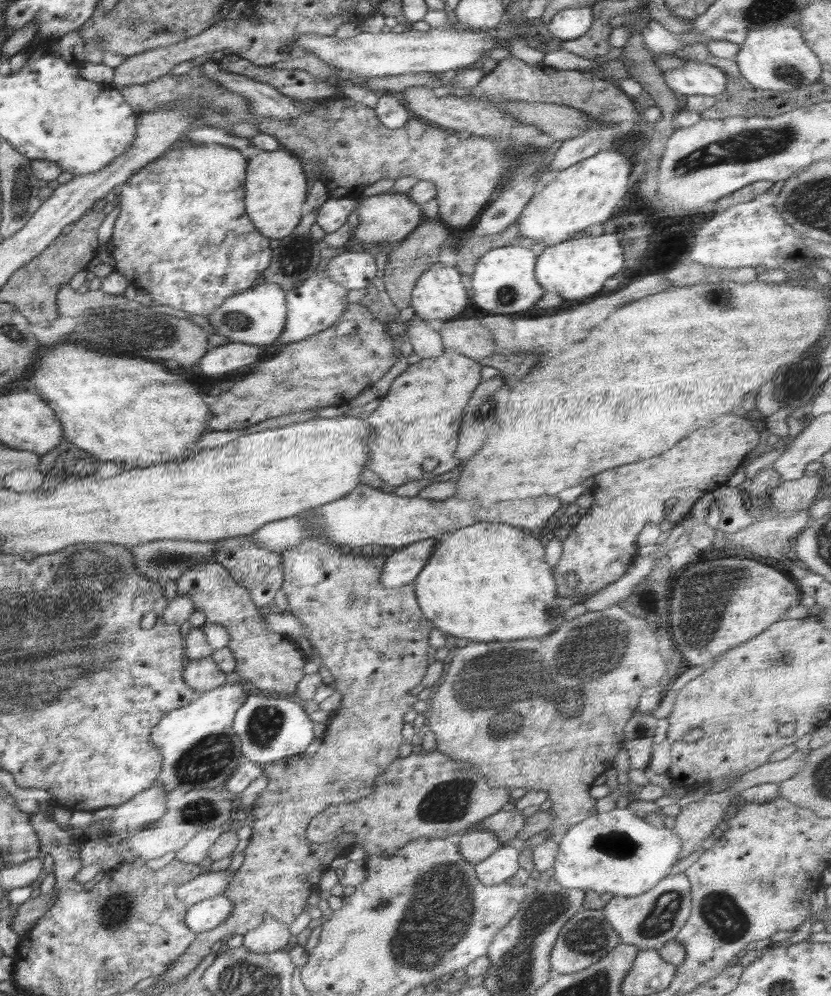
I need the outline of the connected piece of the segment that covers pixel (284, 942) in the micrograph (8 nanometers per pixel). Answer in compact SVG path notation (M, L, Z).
M266 916L254 930L243 936L246 949L256 953L271 953L290 946L294 941L290 926L286 923Z

